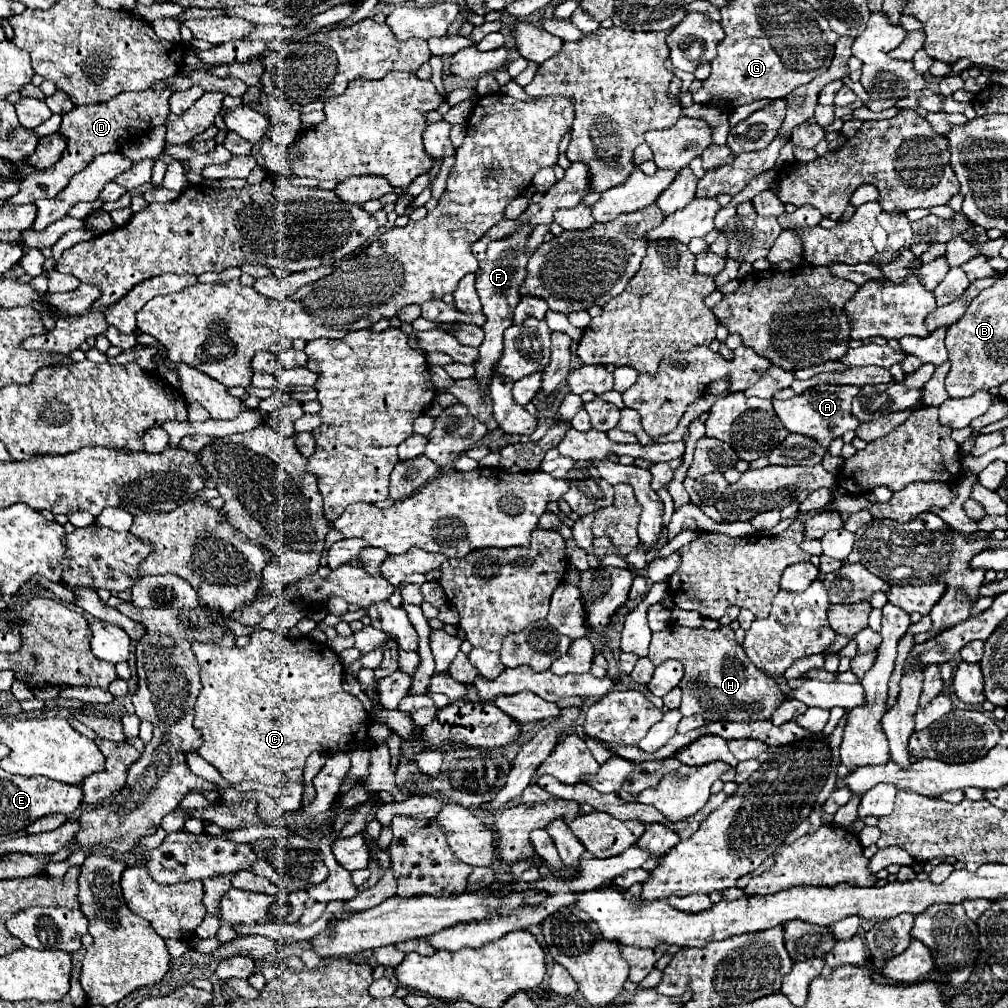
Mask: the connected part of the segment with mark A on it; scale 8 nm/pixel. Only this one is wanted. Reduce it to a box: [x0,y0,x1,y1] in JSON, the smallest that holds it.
[774,384,860,450]

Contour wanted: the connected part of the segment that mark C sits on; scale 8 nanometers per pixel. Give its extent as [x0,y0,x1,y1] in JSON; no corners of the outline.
[192,630,370,786]

